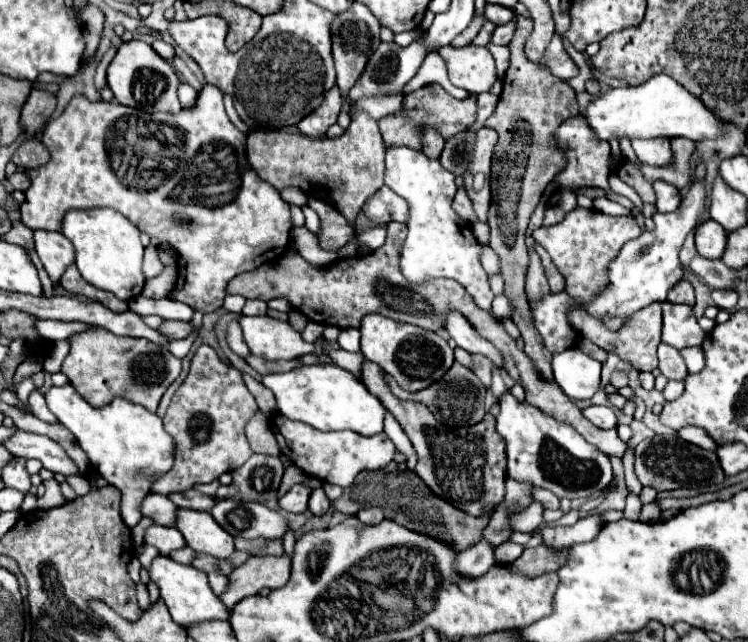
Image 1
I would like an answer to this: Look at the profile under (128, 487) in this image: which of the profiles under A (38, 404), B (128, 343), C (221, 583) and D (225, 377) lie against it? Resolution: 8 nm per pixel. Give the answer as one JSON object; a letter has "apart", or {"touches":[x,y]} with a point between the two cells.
{"A":{"touches":[49,408]},"B":{"touches":[109,402]},"C":"apart","D":{"touches":[174,454]}}

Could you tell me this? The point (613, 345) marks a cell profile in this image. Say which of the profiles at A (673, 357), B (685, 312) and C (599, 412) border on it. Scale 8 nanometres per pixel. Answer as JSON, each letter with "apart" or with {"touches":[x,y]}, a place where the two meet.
{"A":{"touches":[657,355]},"B":{"touches":[661,322]},"C":"apart"}

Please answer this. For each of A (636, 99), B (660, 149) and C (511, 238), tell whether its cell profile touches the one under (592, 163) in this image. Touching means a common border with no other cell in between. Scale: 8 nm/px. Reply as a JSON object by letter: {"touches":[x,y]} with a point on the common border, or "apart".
{"A":{"touches":[593,129]},"B":"apart","C":{"touches":[558,144]}}

